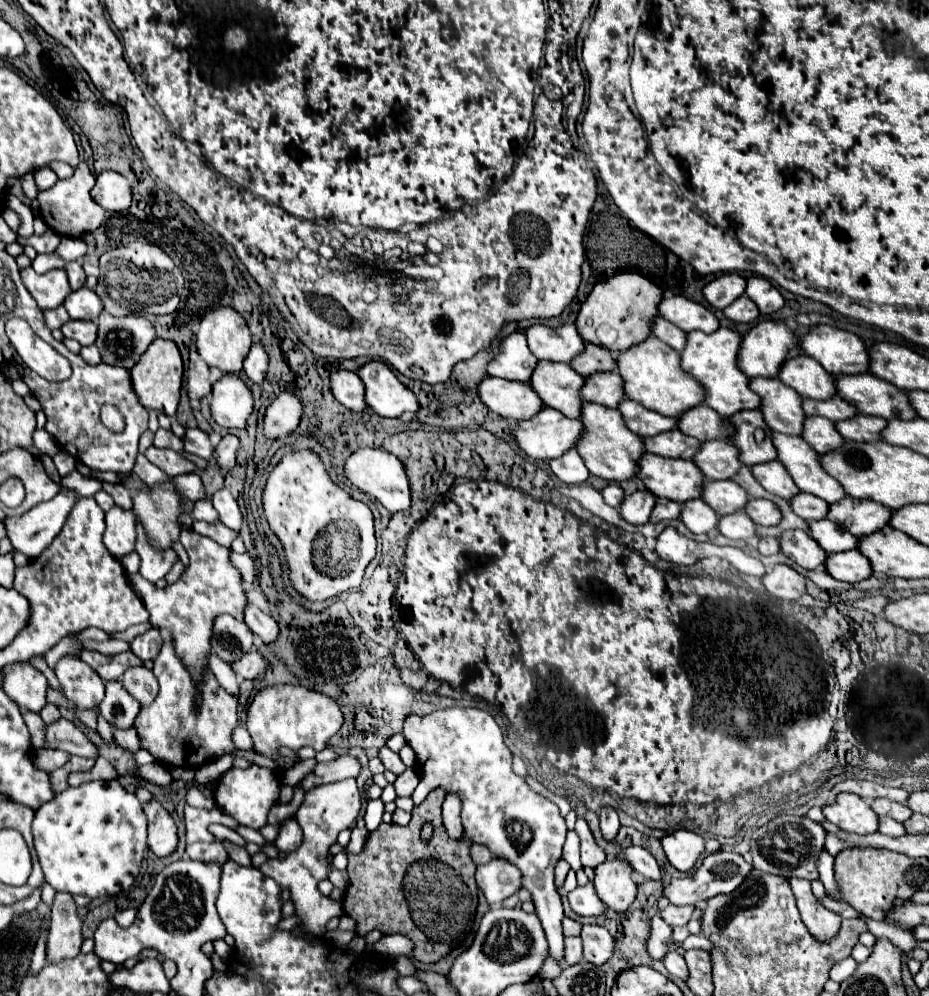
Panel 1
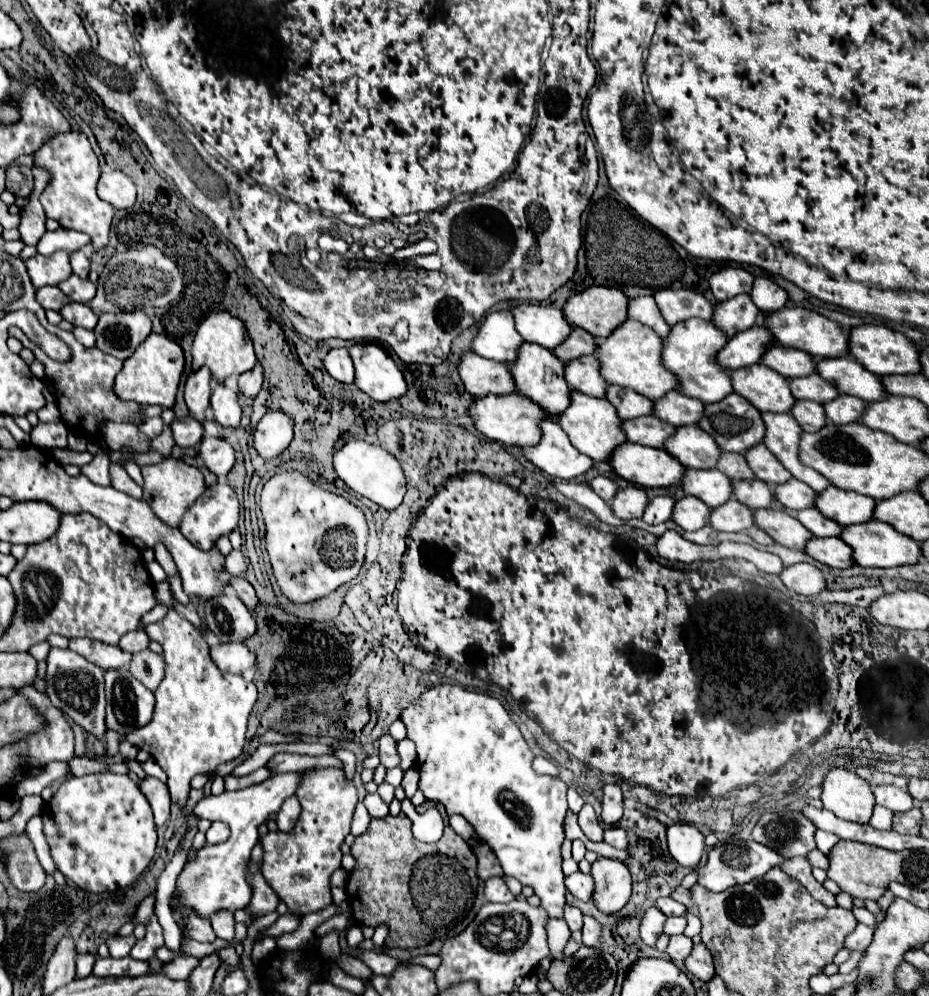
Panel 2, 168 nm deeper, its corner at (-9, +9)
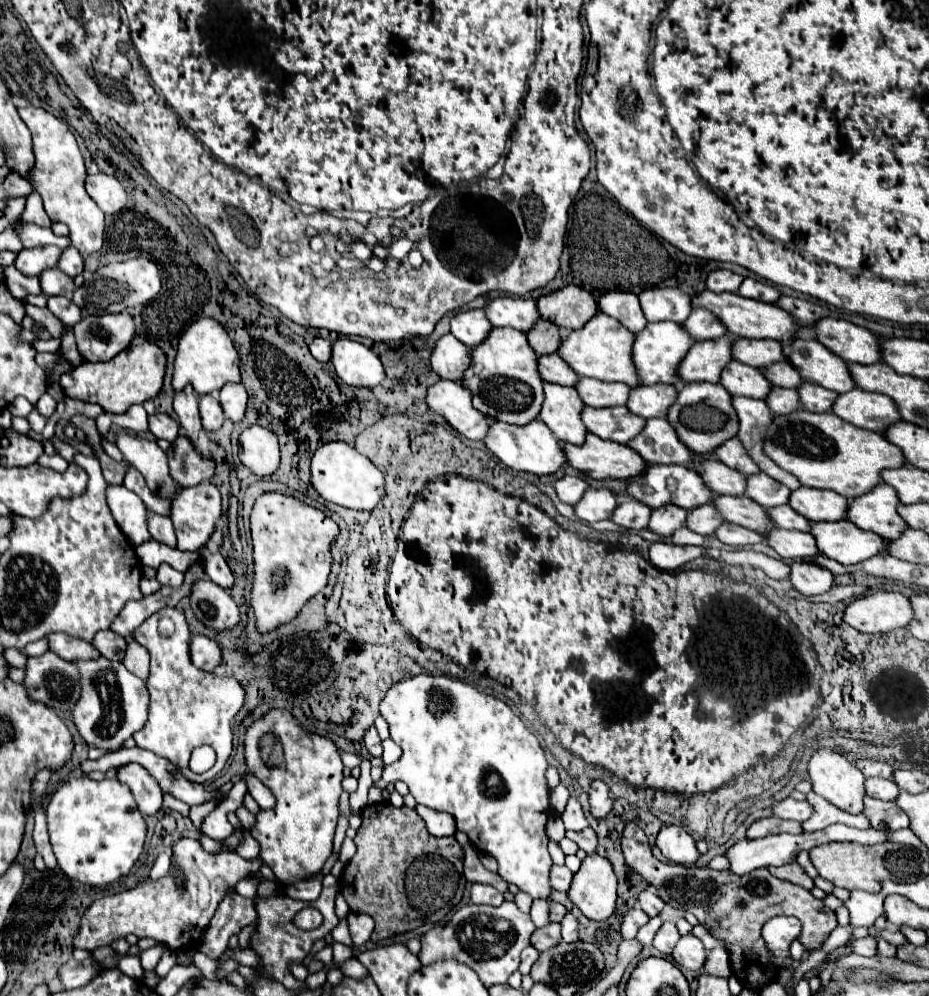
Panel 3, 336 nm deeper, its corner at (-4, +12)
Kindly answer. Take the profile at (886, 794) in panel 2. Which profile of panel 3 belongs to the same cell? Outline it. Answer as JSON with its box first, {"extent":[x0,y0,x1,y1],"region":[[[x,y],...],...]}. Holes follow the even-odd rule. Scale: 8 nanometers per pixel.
{"extent":[865,778,899,800],"region":[[[869,778],[865,782],[867,796],[879,798],[879,800],[897,800],[899,796],[899,786],[893,780],[883,780],[883,778]]]}

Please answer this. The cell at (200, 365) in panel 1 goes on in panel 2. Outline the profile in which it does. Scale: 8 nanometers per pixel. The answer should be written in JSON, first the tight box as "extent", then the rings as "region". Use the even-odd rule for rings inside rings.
{"extent":[184,367,210,423],"region":[[[206,367],[192,373],[184,385],[184,401],[190,415],[204,423],[206,411],[210,407],[210,371]]]}

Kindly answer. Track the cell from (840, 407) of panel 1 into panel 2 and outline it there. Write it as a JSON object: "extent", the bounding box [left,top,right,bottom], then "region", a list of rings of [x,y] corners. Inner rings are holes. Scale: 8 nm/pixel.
{"extent":[788,373,838,403],"region":[[[816,373],[806,375],[806,377],[788,379],[788,381],[790,381],[790,391],[796,399],[810,399],[810,401],[816,401],[816,403],[826,403],[826,401],[832,401],[838,395],[836,387],[826,383]]]}

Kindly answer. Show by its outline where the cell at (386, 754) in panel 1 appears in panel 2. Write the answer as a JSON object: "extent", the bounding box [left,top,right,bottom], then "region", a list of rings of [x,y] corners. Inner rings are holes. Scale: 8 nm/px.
{"extent":[378,733,398,767],"region":[[[386,733],[380,737],[380,751],[378,751],[380,763],[384,767],[398,767],[398,753],[396,753],[396,741]]]}

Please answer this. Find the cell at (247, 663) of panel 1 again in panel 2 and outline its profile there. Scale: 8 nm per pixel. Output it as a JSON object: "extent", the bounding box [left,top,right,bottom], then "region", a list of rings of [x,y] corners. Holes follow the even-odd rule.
{"extent":[210,643,256,673],"region":[[[220,643],[210,647],[210,655],[220,671],[242,673],[256,665],[256,657],[248,651],[244,643]]]}

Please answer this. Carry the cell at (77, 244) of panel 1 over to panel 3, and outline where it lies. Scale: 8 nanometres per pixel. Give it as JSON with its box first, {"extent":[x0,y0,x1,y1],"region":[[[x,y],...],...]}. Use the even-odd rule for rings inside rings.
{"extent":[19,224,71,248],"region":[[[23,224],[19,230],[19,236],[23,240],[25,248],[35,248],[35,246],[47,246],[55,244],[59,248],[67,248],[71,244],[69,236],[55,236],[51,228],[41,228],[35,224]]]}

